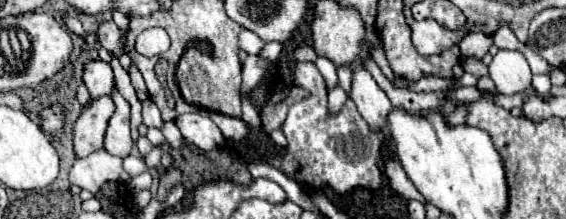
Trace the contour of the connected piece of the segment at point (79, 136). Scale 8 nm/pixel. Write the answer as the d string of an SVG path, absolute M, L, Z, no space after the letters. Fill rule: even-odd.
M96 98L82 108L82 114L74 124L74 152L78 158L86 158L102 148L104 132L112 114L114 102L110 98Z

